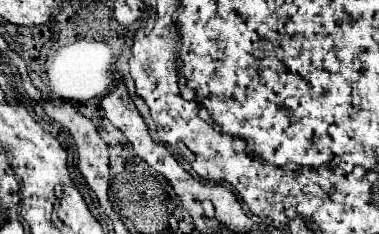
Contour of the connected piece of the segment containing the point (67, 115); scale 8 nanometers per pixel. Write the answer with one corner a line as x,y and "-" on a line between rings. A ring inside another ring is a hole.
44,101
42,103
44,109
46,109
46,115
50,119
54,119
56,123
64,125
70,135
74,137
76,145
78,145
78,169
80,173
84,175
84,179
88,181
90,189
96,193
102,209
108,207
108,187
110,187
110,161
108,161
108,145
102,141
102,137
98,135
94,123
90,119
86,119
84,115
78,113
76,107
72,107
70,103
60,103
60,105
52,105
50,101

